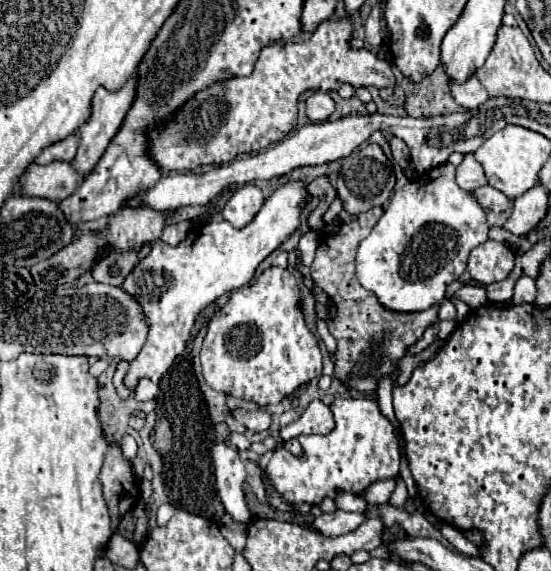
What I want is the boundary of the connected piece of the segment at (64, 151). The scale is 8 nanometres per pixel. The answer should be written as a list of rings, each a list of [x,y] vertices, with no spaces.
[[[70,134],[68,138],[46,146],[40,156],[34,160],[36,164],[50,164],[54,160],[72,160],[78,150],[78,134]]]

